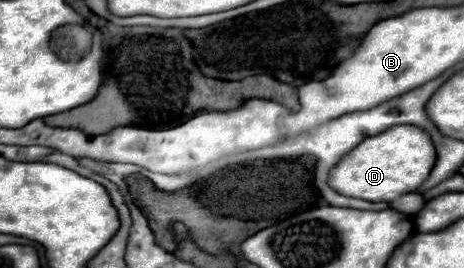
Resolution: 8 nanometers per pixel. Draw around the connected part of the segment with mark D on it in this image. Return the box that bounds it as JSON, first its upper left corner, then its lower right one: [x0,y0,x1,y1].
[327,126,435,202]

